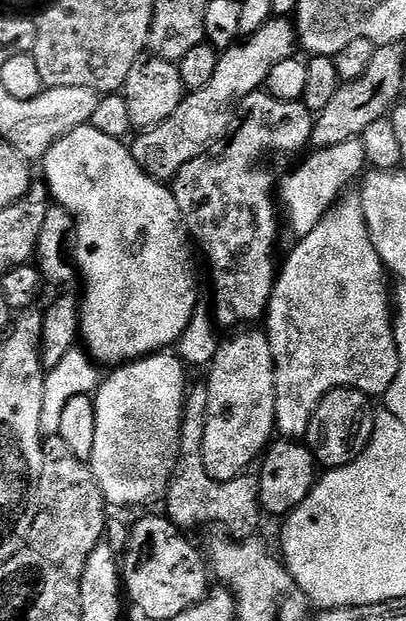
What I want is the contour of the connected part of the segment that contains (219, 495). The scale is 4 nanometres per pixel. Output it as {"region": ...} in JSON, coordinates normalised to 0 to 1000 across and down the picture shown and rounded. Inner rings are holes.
{"region":[[[468,620],[461,628],[461,639],[453,646],[453,673],[446,686],[446,720],[436,731],[436,752],[429,754],[426,767],[416,775],[414,791],[404,797],[401,808],[416,823],[411,833],[429,847],[458,850],[456,847],[525,847],[537,841],[557,847],[562,858],[576,868],[621,866],[635,858],[633,845],[648,836],[643,807],[638,805],[638,762],[606,760],[579,773],[542,776],[530,773],[510,760],[510,754],[495,749],[495,696],[505,689],[505,665],[510,663],[512,620]]]}

